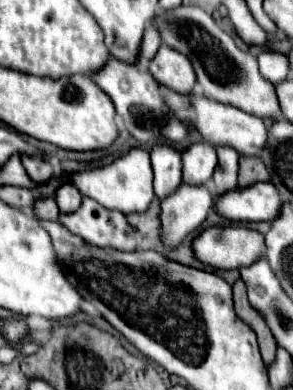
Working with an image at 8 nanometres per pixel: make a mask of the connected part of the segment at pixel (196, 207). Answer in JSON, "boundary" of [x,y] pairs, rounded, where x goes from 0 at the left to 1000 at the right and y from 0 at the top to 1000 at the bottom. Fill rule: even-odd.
{"boundary":[[[618,472],[604,492],[549,513],[543,574],[563,636],[604,636],[652,595],[679,590],[720,533],[727,508],[700,477]]]}

